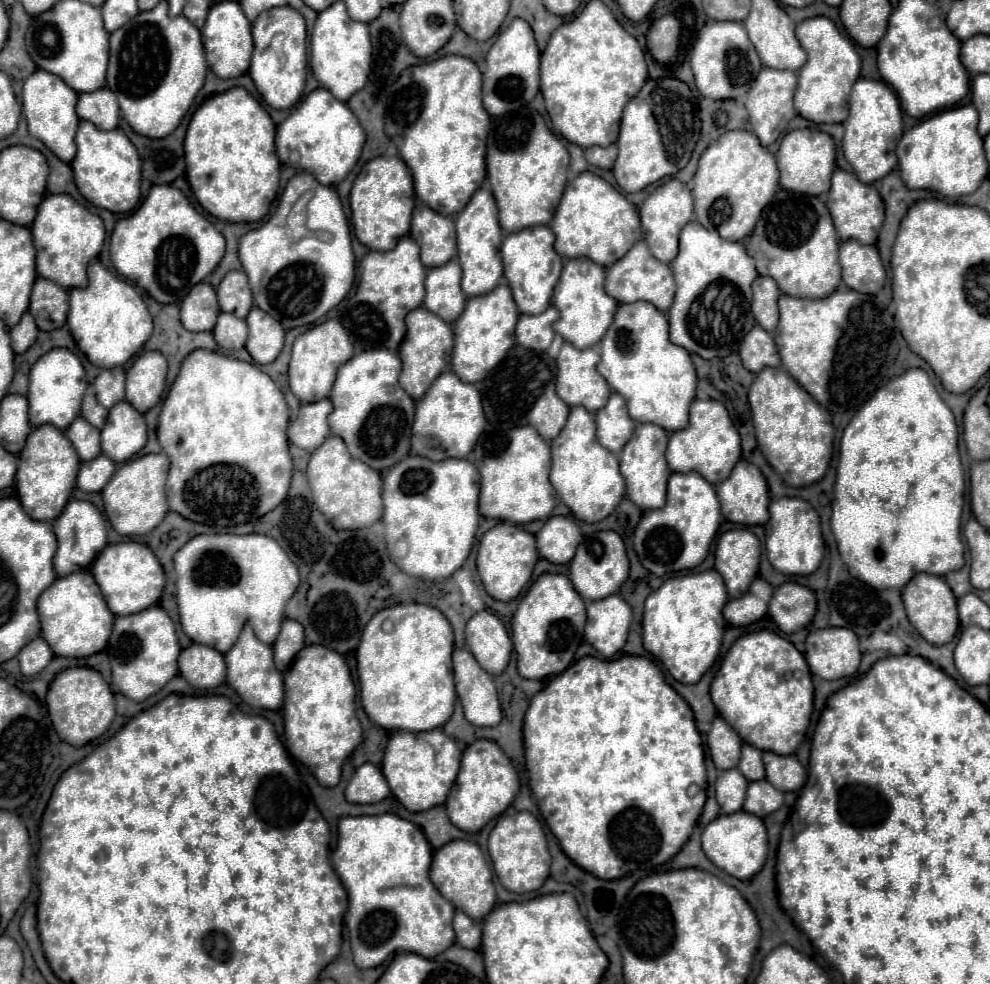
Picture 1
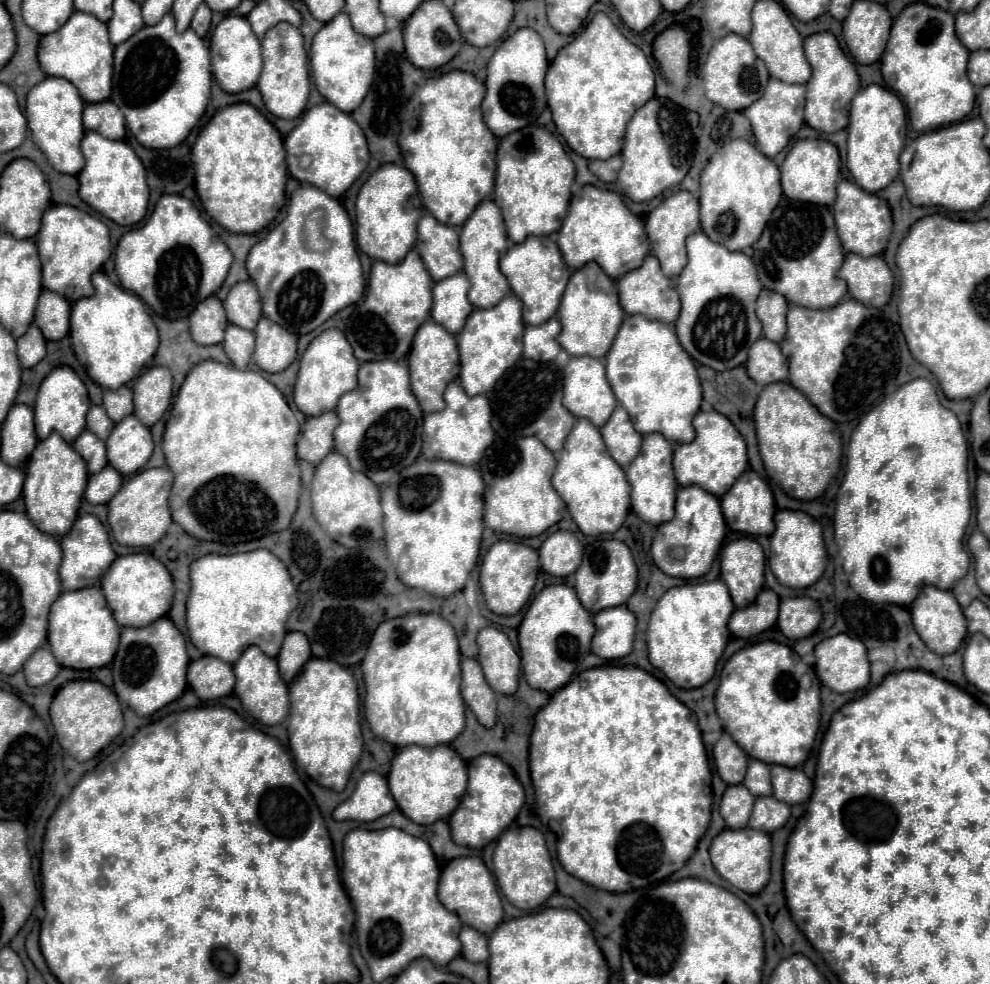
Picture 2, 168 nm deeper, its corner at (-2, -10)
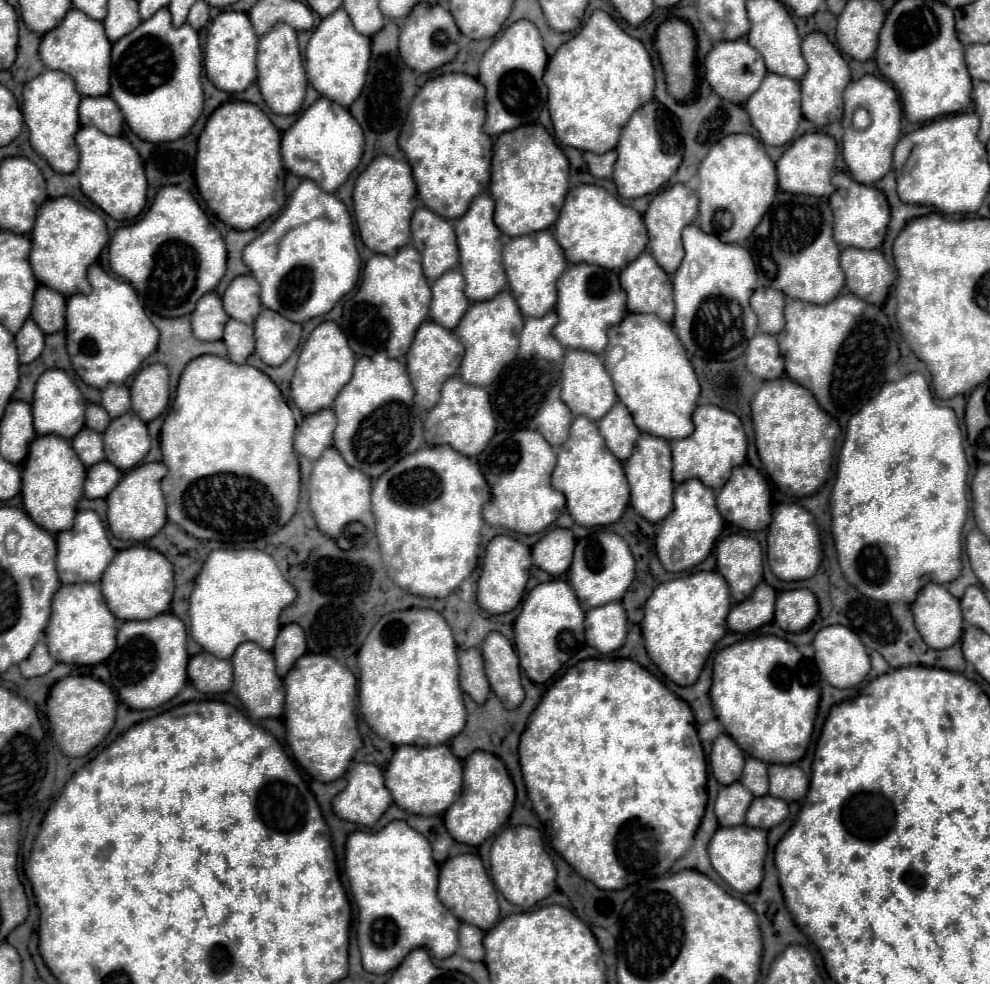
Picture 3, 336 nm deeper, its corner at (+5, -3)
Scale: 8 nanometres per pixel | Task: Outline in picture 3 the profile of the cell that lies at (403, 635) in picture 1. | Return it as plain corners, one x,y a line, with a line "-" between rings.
409,608
383,616
367,634
357,664
359,712
387,742
437,746
463,730
465,704
459,688
457,644
439,612

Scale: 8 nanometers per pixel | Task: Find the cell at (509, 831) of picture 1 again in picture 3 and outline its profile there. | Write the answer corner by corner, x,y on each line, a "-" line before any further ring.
509,826
505,828
491,846
491,876
501,894
517,906
531,908
545,900
557,890
557,870
543,846
543,838
537,828
531,826

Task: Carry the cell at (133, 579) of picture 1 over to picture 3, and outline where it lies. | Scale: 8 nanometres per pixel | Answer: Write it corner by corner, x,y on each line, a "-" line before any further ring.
131,546
127,550
117,552
113,564
105,570
101,578
101,592
109,610
119,620
149,620
167,610
175,590
173,566
171,562
157,550
147,546

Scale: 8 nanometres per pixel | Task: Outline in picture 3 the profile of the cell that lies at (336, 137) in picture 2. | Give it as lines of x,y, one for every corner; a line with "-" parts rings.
319,98
299,116
299,120
287,132
283,132
281,154
283,164
289,172
313,180
325,192
335,192
361,160
363,130
347,108
333,104
333,100
329,98

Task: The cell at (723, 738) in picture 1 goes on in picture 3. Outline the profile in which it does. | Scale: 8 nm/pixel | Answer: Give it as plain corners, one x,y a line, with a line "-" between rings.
727,734
715,738
711,748
711,770
719,784
727,786
741,778
745,766
745,752
735,744
735,740

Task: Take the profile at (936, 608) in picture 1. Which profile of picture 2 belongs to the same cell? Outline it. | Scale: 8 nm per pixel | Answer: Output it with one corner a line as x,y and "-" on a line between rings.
924,587
922,593
916,597
916,601
910,605
910,615
916,633
920,639
926,643
926,647
938,655
948,655
954,653
960,643
966,637
966,619
962,613
962,607
954,599
952,591
944,591
938,587

